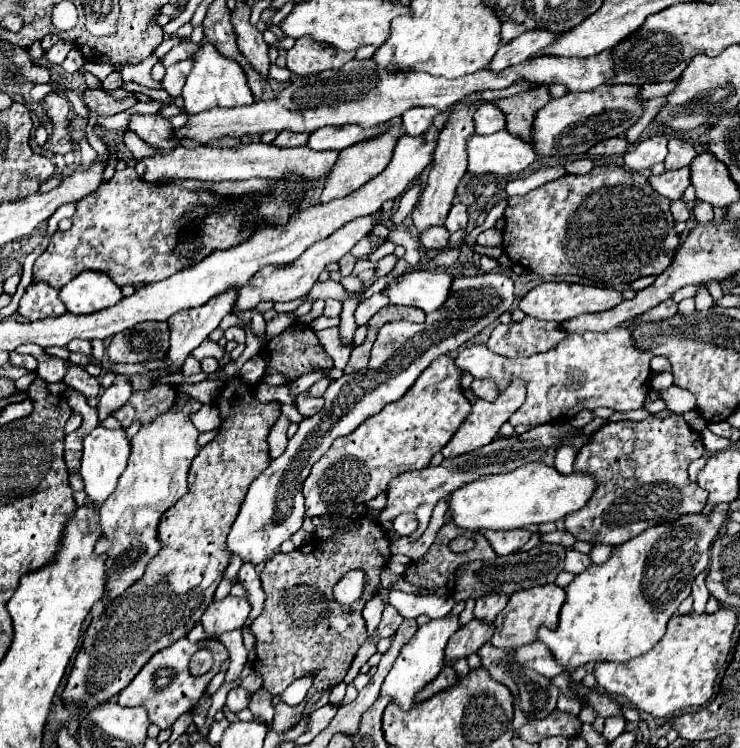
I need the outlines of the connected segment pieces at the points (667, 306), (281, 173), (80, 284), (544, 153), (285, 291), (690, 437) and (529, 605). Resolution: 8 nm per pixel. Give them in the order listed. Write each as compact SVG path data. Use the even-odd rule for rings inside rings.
M667 299L657 307L635 317L625 327L615 327L603 333L573 333L567 335L559 345L549 351L535 353L531 357L503 357L487 349L485 343L471 343L457 355L457 365L469 371L475 379L489 379L497 385L497 391L507 389L515 379L527 387L525 403L511 415L511 425L543 425L555 421L569 421L583 409L609 407L615 411L633 411L643 405L649 393L651 367L649 361L655 357L635 345L633 331L645 323L657 323L677 313L677 303Z
M245 143L235 147L209 147L201 145L195 149L177 147L171 153L155 153L153 157L141 159L135 165L137 175L147 183L157 183L161 179L199 179L199 181L225 181L225 179L251 179L251 177L267 177L281 179L287 175L297 175L305 179L321 179L325 177L333 165L337 163L337 151L313 151L307 147L279 149L275 145L265 143Z
M99 271L79 273L79 277L69 281L59 295L67 311L73 315L87 315L113 307L123 297L121 287L115 285L107 273Z
M601 85L587 93L567 93L561 99L551 99L535 113L531 139L541 157L569 157L583 155L599 141L623 135L641 115L641 101L637 101L637 85Z
M379 211L373 213L373 215L357 217L355 221L349 221L347 225L343 225L341 229L337 229L335 233L331 233L327 239L317 241L315 245L311 245L311 249L307 249L305 253L301 253L301 257L295 259L293 263L283 265L283 267L267 267L267 269L261 269L251 279L251 285L247 285L247 287L243 287L239 291L237 301L235 301L235 307L241 309L241 311L245 311L245 309L255 307L261 301L293 301L293 299L305 297L311 291L311 287L317 283L321 271L325 271L329 263L339 263L339 259L345 257L379 223L381 223L381 213Z
M679 415L603 425L591 435L573 463L573 471L591 473L597 487L585 507L565 517L565 529L571 531L577 541L621 545L649 527L663 525L681 515L701 513L707 491L689 481L687 467L693 459L699 459L703 451L705 447L699 433Z
M543 585L543 587L531 587L523 589L519 593L513 593L509 597L507 607L497 615L495 619L495 635L491 637L491 645L503 647L503 649L513 649L525 643L531 643L537 639L537 627L545 625L549 629L555 629L559 609L565 603L565 591L559 585ZM503 627L503 631L501 631Z

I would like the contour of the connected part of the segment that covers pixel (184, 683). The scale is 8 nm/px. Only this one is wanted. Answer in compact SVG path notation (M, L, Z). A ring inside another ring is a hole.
M183 637L181 641L173 643L171 647L155 653L143 665L143 669L137 673L137 677L119 693L117 703L125 705L125 707L145 707L147 713L149 713L151 723L155 723L159 729L169 729L179 715L189 713L197 705L197 701L205 693L205 687L209 685L213 675L219 671L221 661L227 659L227 657L229 657L229 653L221 645L219 639L205 639L205 641L199 641L199 643L191 643L187 637ZM203 647L211 649L213 667L203 675L191 675L191 671L189 671L191 657L193 657L193 653L197 653Z

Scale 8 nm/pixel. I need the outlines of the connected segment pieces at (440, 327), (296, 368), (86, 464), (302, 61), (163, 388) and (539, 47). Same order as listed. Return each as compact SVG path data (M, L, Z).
M479 273L473 277L461 275L453 279L451 301L447 301L439 313L429 313L425 323L417 325L409 321L395 321L383 325L371 350L367 369L335 379L323 395L323 409L299 423L299 429L289 439L285 453L273 459L271 465L251 483L241 511L231 527L227 551L253 565L271 559L275 549L279 549L283 541L301 529L305 517L301 493L303 481L319 457L323 457L323 453L331 447L331 443L337 437L355 431L363 419L379 413L379 409L383 409L387 403L403 397L433 359L461 347L485 325L509 311L511 303L513 281L505 273Z
M293 325L281 335L267 341L265 375L283 373L287 381L295 381L301 375L319 368L331 368L333 359L325 352L313 329L307 325Z
M95 429L83 441L83 459L81 459L81 477L85 483L85 493L99 507L115 489L119 475L127 467L131 445L125 437L125 429Z
M303 37L297 39L287 51L287 69L297 75L315 75L327 69L341 69L353 57L355 51L341 51L337 47Z
M165 383L157 385L155 389L149 389L147 393L133 393L131 399L119 413L115 413L115 419L127 429L131 421L139 421L141 425L147 425L155 421L159 415L167 413L175 399L175 387Z
M533 29L533 31L525 31L521 33L517 39L505 43L499 47L499 51L495 53L489 69L491 71L501 71L505 67L517 65L533 55L537 55L539 51L543 51L545 47L553 45L561 35L559 33L551 33L545 29Z

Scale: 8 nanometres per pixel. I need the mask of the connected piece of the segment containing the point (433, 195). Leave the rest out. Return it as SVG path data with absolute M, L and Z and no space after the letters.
M477 101L477 103L455 103L451 107L449 121L447 121L445 129L439 133L439 141L437 141L437 149L435 149L435 163L433 163L433 169L429 173L427 187L423 189L419 201L413 209L413 219L415 219L417 231L423 231L425 227L431 227L431 225L443 225L445 223L445 217L453 205L457 185L467 171L467 141L475 133L473 113L477 111L479 105L481 103Z

